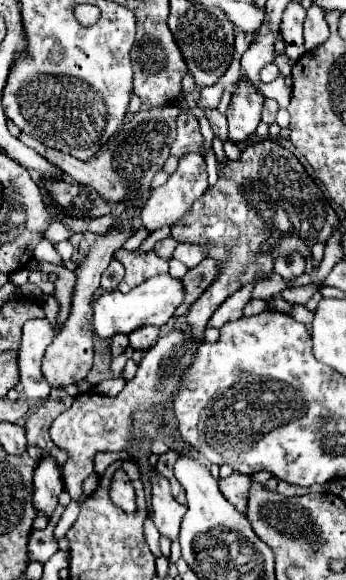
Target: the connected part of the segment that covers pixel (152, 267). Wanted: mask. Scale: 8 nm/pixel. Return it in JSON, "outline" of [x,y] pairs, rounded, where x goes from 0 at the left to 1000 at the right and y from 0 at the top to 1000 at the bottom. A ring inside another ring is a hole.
{"outline":[[[341,429],[329,443],[347,447],[364,460],[364,474],[341,495],[353,505],[370,505],[434,478],[486,471],[486,453],[457,447],[439,433],[434,436],[399,436],[399,433]]]}

